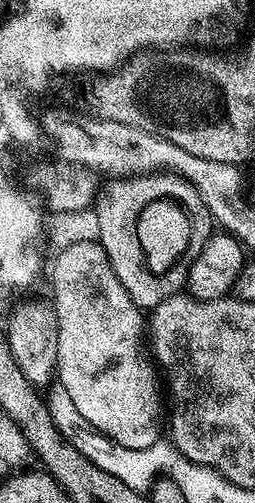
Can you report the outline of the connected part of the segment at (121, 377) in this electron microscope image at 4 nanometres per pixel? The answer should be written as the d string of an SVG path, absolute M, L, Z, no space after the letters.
M75 242L74 245L66 246L65 249L57 251L54 257L56 257L56 261L54 261L52 264L52 304L54 307L56 307L56 309L54 309L54 315L56 318L56 342L55 342L54 347L56 350L55 375L58 377L58 384L60 380L61 386L64 387L65 394L68 395L69 402L72 403L73 410L76 411L77 414L80 415L82 419L85 420L86 423L84 424L87 425L89 429L95 429L97 432L102 433L103 436L108 436L110 439L112 439L112 442L114 444L117 444L118 446L126 446L130 450L146 450L150 446L154 446L155 444L161 443L162 436L160 436L160 392L162 396L162 388L161 388L161 385L160 385L160 388L158 385L156 385L156 376L158 380L158 372L157 372L157 369L154 367L153 361L150 359L149 353L146 351L146 316L145 316L145 313L139 307L137 307L135 302L132 301L126 288L122 286L122 282L118 282L118 276L114 274L114 270L110 266L110 262L106 258L106 250L98 242L97 243L95 242Z

